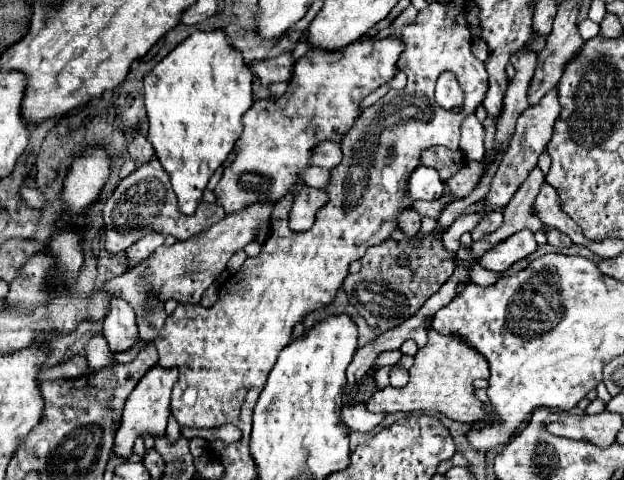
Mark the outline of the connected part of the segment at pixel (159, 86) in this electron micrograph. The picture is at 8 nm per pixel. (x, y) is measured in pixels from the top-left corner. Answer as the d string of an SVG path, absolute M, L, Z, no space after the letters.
M223 31L193 33L191 37L181 41L167 57L163 57L153 67L153 71L145 77L143 103L147 109L147 117L149 117L147 141L153 145L159 163L169 173L173 191L179 199L177 205L179 205L181 213L185 213L185 215L195 213L195 209L203 197L203 191L209 183L209 177L231 155L233 145L243 131L241 117L253 105L251 83L253 83L253 75L251 75L249 67L243 63L241 53L231 49L227 35Z

